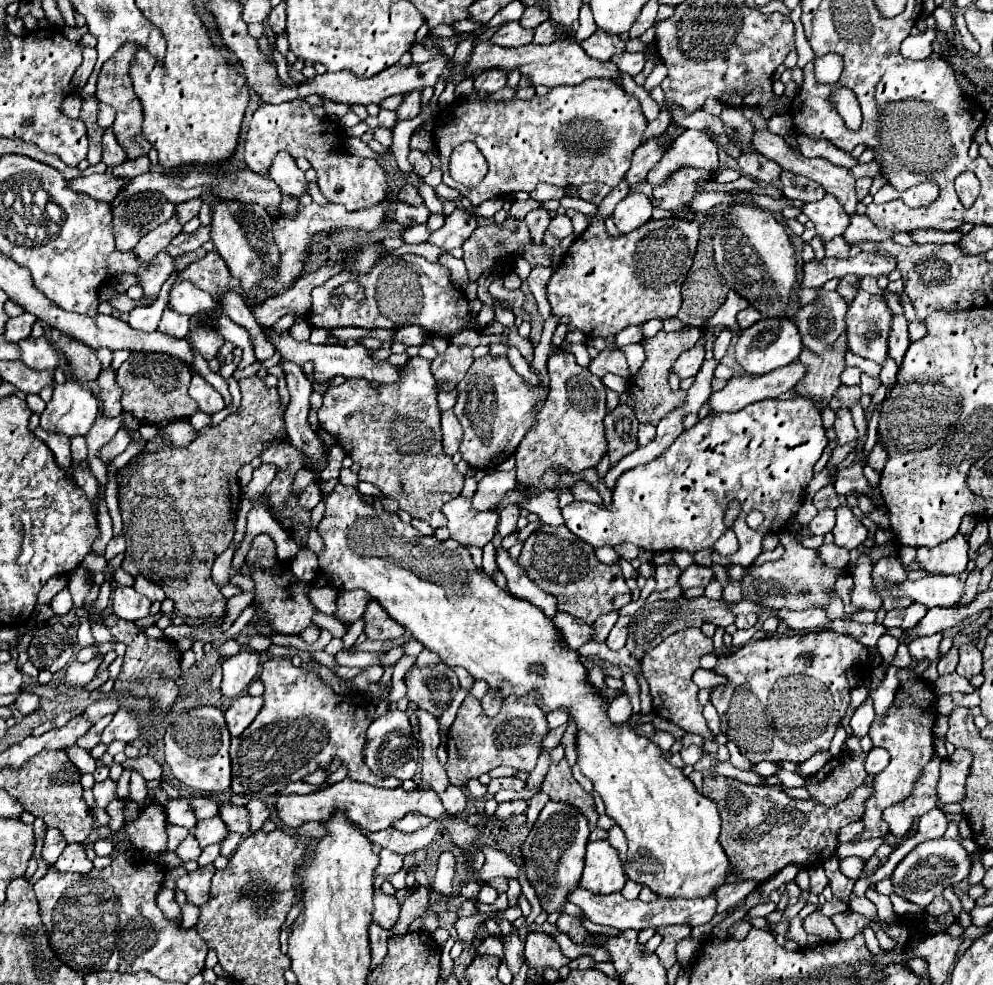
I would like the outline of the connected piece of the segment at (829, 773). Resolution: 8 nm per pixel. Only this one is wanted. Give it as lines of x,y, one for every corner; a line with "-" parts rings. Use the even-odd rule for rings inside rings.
840,754
838,758
832,758
818,770
814,776
810,776
806,782
806,790
812,794
814,802
820,802
824,806
836,806
838,802
846,800
856,786
862,786
868,772
864,770
864,754

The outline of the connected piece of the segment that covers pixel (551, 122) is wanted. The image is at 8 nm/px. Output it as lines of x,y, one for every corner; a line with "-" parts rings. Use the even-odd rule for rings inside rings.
594,78
588,82
582,82
578,86
560,86
552,88
548,94
538,96
534,94
530,100
482,100
482,98
458,98
454,104
446,106
436,116
434,126
434,138
436,138
436,150
442,162
442,182
450,188
456,188
462,196
478,206
484,200
514,194
514,192
532,192
536,184
546,182
574,182
573,184
556,184
562,188
568,186
582,186
586,183
599,182
608,186
618,186
628,172
630,160
634,150
640,146
640,138
646,130
646,118
642,114
640,102
624,92
616,82
608,82
604,78
-
462,142
474,142
478,150
484,154
488,162
488,174
476,188
464,188
464,184
458,184
452,180
448,172
448,162
452,150

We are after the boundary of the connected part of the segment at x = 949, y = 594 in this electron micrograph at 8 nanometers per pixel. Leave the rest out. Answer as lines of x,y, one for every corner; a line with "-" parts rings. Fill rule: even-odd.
924,576
916,582
904,582
900,594
908,594
908,598
914,598
928,608
954,606
964,594
964,584
958,576

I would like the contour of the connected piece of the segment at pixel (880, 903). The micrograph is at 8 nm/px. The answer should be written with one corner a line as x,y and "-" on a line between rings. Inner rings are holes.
873,889
867,890
865,896
875,904
878,919
887,924
896,923
897,918
898,920
901,919
901,917
894,912
889,896
878,894

